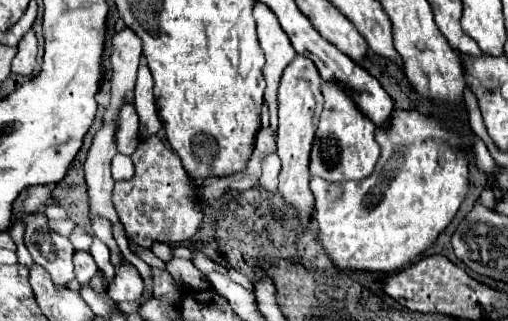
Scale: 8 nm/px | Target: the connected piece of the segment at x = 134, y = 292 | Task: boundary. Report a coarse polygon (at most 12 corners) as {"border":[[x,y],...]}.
{"border":[[121,257],[107,295],[137,301],[143,293],[139,271]]}

